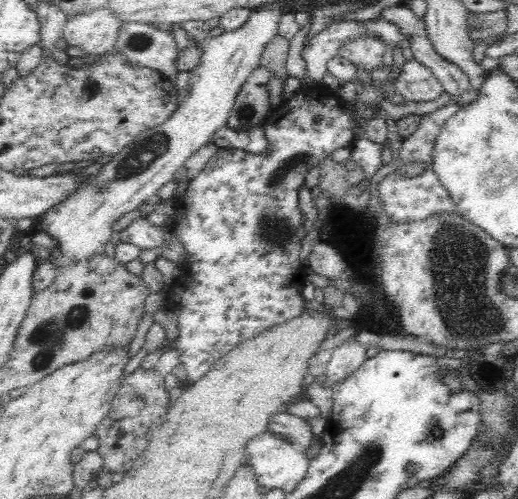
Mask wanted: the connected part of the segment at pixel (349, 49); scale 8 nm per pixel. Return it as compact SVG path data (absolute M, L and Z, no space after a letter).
M360 37L345 42L338 48L337 54L346 57L356 70L371 74L373 70L384 67L382 56L384 56L385 44L378 37Z

